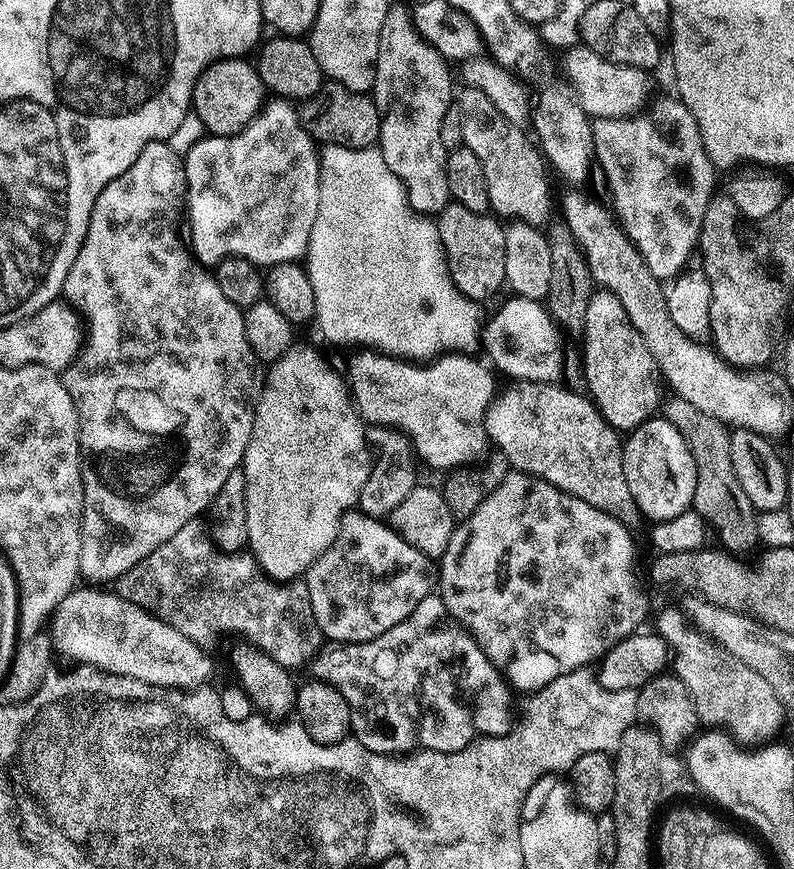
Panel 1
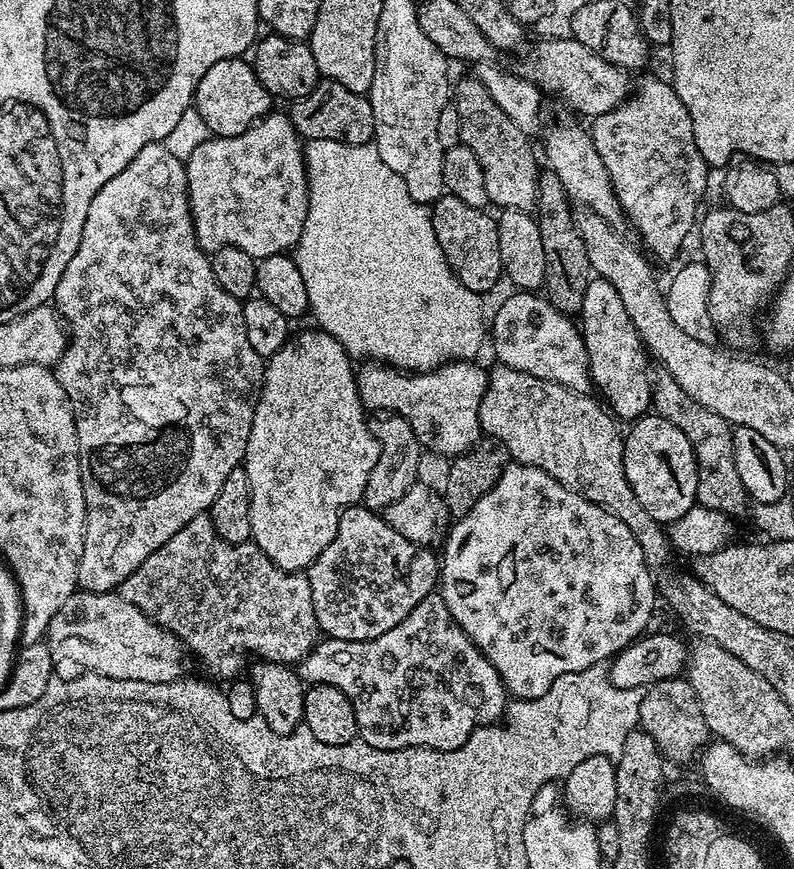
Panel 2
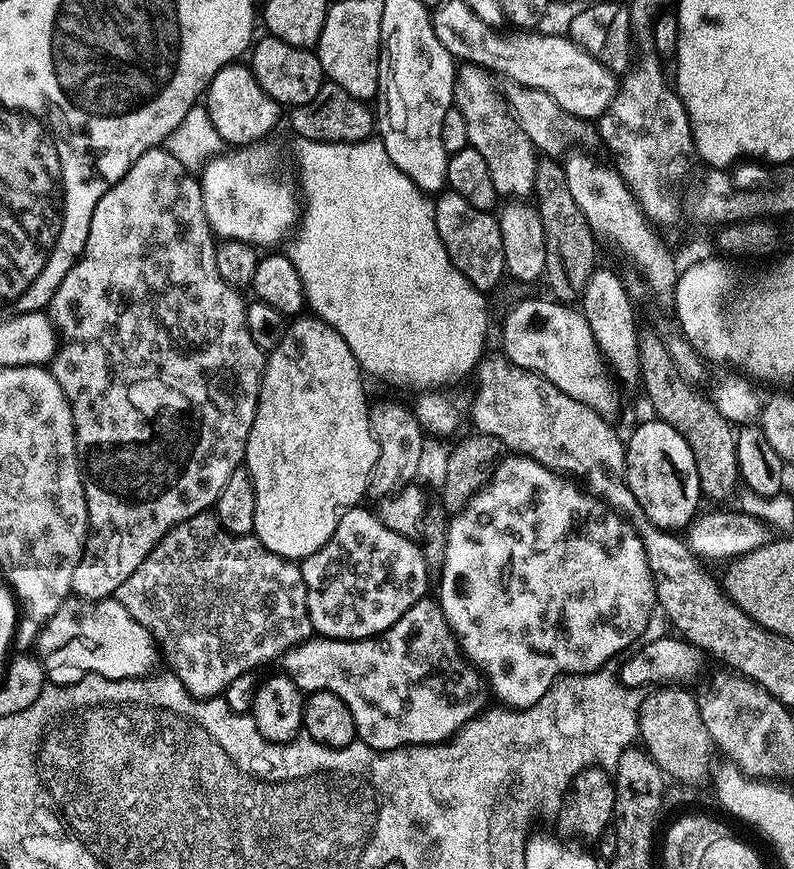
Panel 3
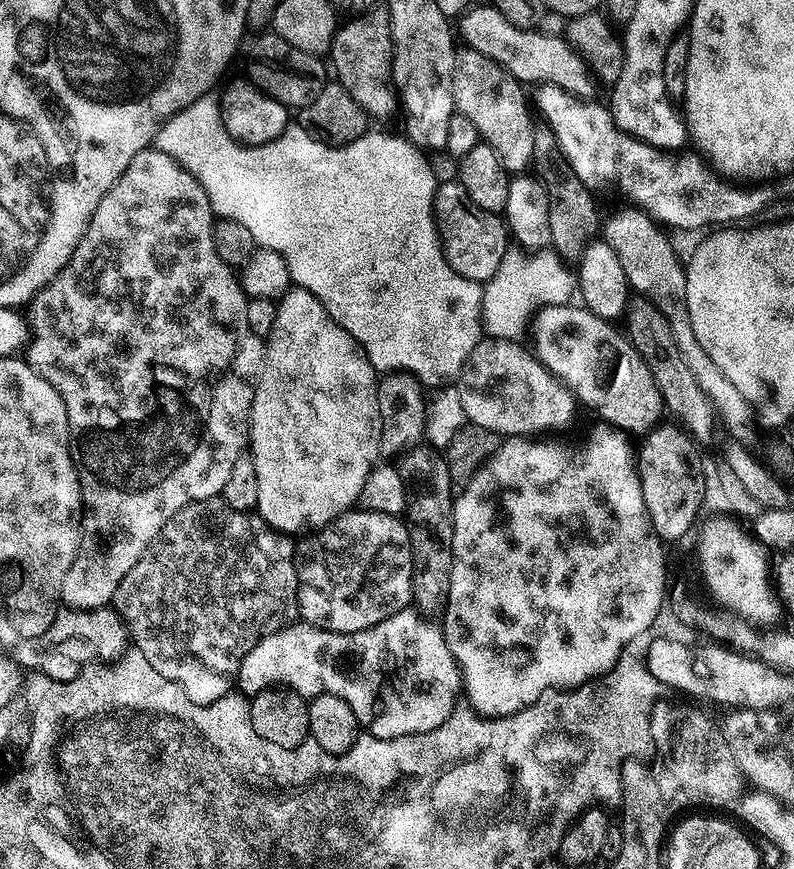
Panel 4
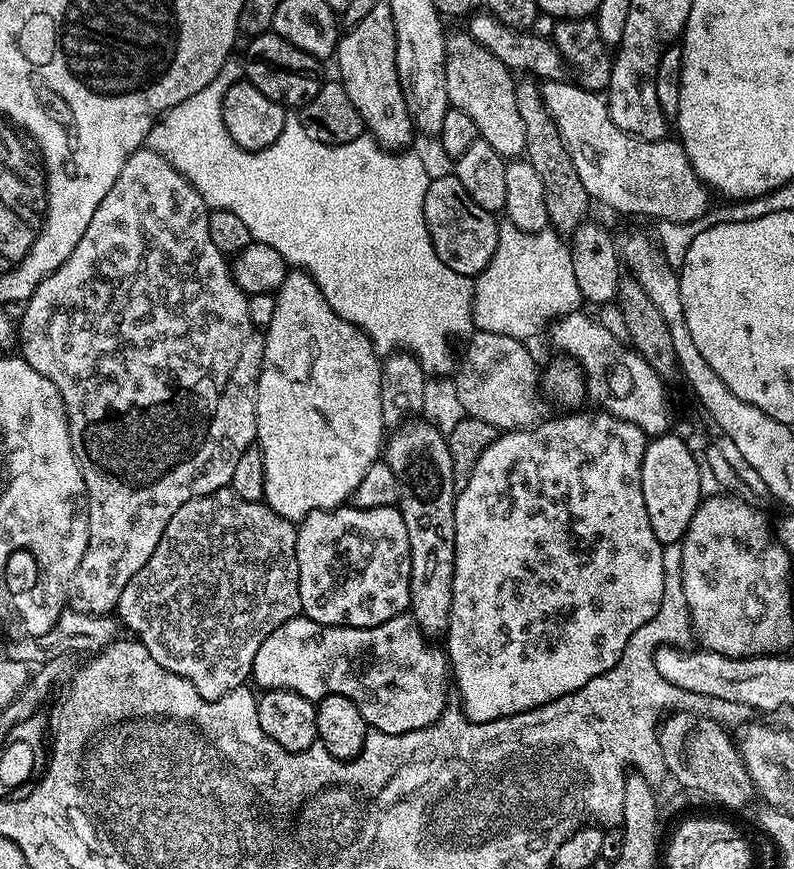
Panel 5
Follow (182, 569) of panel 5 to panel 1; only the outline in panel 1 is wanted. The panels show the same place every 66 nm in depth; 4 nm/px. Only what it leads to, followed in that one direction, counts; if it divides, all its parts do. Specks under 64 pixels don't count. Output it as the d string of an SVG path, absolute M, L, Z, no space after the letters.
M199 519L186 522L186 526L182 526L174 538L170 538L170 542L162 542L154 554L142 558L138 566L121 576L118 594L197 642L203 641L207 632L238 632L242 635L239 637L258 645L266 654L270 654L270 658L274 658L274 662L289 670L297 670L303 664L304 667L311 665L320 655L326 640L314 618L308 586L303 579L297 578L291 582L269 580L261 571L255 556L220 551Z

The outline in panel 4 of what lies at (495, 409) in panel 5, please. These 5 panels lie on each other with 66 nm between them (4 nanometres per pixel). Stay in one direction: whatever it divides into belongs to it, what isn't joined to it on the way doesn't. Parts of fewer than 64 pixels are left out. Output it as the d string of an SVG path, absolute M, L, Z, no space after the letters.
M482 338L464 363L464 370L458 377L458 389L467 423L494 431L501 438L536 438L542 434L539 432L556 432L575 418L578 409L578 401L567 386L547 372L535 355L524 350L516 340Z

